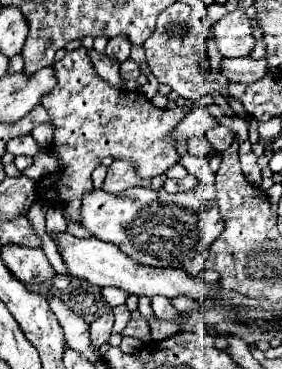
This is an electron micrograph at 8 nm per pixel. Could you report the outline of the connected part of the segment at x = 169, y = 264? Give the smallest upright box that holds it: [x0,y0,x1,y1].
[82,184,224,268]

